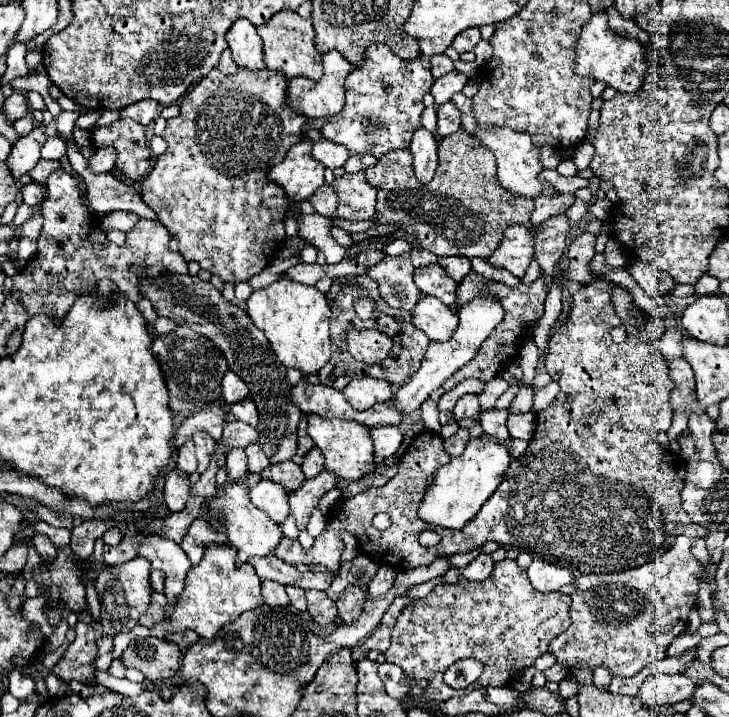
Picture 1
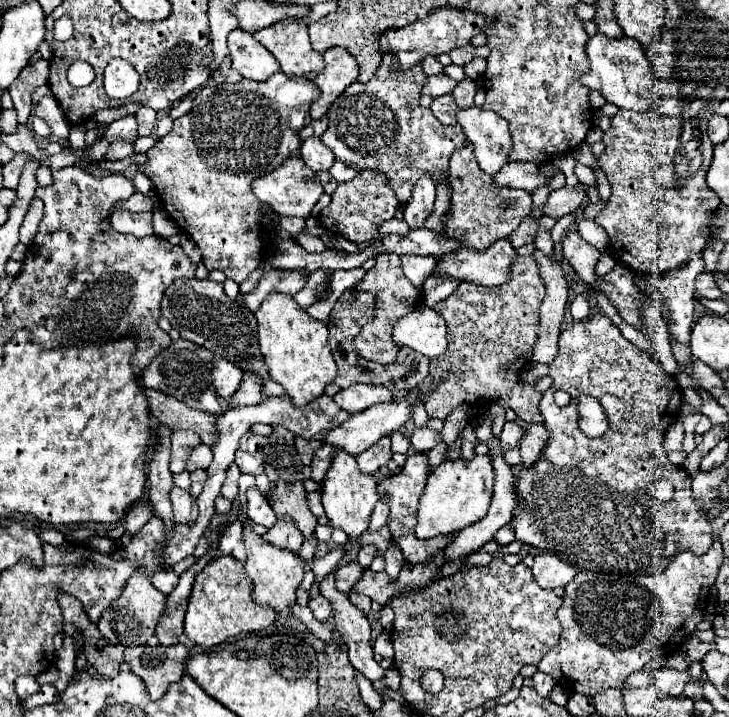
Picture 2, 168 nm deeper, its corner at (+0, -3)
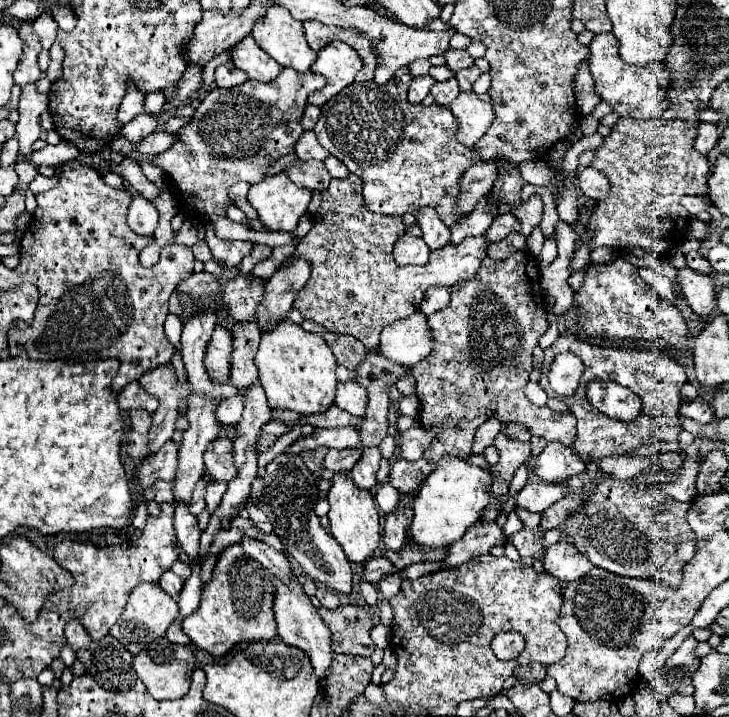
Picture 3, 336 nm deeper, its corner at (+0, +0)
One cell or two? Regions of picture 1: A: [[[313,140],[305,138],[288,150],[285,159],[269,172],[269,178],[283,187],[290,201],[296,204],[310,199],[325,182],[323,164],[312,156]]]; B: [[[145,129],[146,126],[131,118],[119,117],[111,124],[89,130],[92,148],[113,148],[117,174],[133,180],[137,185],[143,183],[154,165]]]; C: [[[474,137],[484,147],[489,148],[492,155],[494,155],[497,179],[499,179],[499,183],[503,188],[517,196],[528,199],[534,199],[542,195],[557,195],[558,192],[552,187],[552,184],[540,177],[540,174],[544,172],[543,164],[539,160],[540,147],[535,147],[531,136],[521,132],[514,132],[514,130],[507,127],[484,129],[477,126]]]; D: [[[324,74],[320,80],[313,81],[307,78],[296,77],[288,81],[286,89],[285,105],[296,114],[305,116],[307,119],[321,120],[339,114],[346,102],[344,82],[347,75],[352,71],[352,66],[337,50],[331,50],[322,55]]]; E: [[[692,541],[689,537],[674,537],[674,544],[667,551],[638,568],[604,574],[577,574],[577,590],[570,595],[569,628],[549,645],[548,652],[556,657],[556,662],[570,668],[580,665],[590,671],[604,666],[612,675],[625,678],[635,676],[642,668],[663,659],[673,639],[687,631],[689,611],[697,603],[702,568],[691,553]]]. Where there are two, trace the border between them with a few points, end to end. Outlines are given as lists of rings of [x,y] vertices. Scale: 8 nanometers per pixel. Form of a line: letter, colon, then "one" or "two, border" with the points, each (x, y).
A: one
B: one
C: one
D: one
E: one

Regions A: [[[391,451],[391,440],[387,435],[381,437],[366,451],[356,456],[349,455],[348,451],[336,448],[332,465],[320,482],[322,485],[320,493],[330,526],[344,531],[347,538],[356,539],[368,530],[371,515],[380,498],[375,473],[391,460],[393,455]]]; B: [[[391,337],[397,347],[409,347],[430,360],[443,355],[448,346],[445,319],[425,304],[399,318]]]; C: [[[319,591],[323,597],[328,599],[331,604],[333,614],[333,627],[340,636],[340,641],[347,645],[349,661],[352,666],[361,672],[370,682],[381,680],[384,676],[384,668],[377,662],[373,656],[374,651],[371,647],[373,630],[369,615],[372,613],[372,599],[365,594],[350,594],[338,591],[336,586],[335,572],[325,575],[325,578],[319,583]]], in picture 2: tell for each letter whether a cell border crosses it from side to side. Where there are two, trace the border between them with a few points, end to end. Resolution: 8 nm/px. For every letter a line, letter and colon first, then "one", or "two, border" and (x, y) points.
A: two, border (355, 456), (358, 470), (364, 474), (374, 475)
B: one
C: two, border (348, 594), (348, 598), (368, 616)

